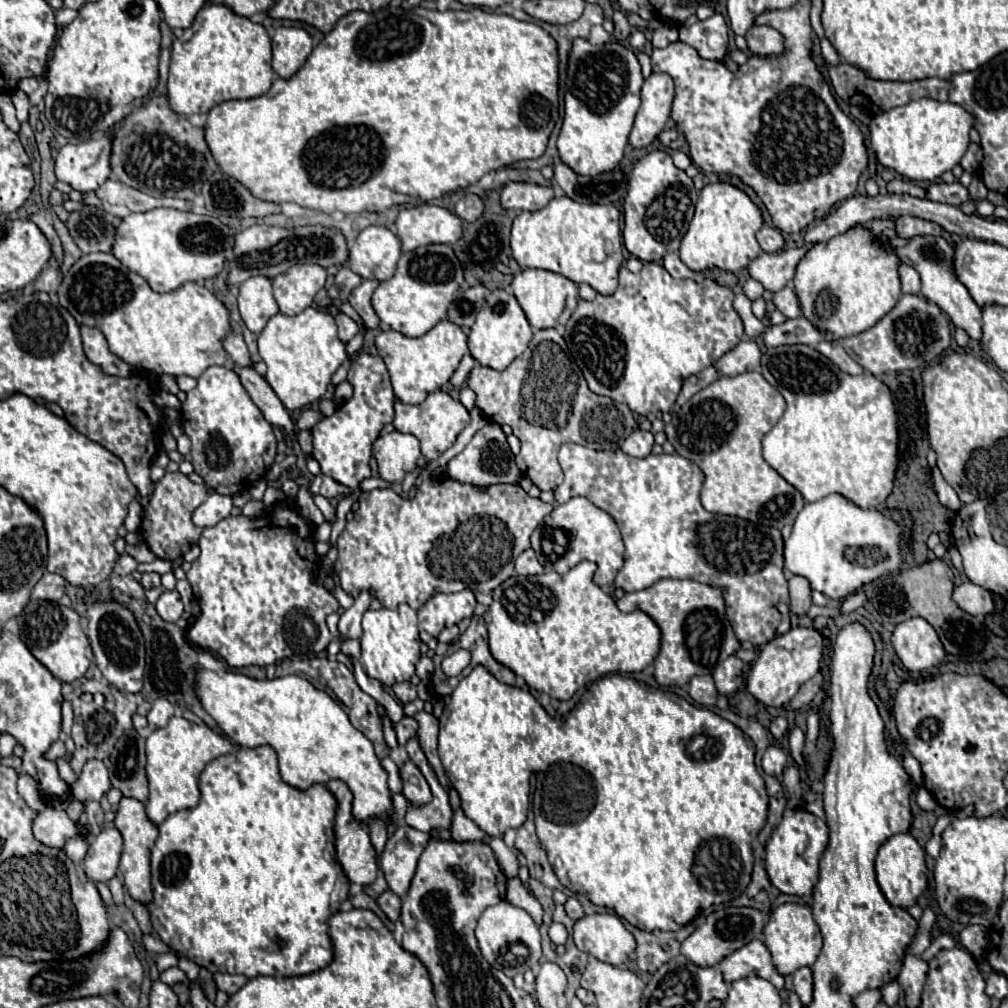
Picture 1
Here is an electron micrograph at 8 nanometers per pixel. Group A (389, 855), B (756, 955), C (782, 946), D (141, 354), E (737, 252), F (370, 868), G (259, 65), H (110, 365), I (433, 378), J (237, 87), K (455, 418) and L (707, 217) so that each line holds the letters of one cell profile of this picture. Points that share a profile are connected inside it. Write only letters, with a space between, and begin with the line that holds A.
A
B
C
D
E L
F
G J
H
I
K

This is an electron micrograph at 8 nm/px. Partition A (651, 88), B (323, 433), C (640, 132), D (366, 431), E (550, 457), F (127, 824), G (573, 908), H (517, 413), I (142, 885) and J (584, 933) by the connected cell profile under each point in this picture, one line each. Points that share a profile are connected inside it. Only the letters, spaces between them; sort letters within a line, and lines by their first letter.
A C
B D
E H
F I
G
J

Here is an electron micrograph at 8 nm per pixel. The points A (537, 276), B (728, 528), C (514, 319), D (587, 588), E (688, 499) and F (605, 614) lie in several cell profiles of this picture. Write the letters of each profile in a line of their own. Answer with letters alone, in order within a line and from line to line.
A
B E
C
D F

